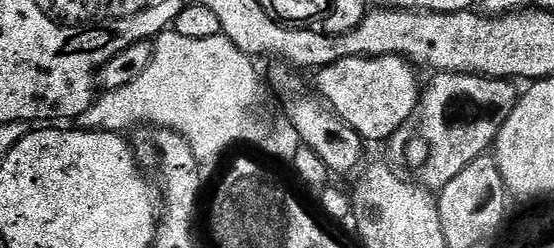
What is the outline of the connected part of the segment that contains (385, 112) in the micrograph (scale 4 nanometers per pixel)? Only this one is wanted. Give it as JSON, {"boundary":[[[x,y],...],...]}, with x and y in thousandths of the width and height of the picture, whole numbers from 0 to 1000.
{"boundary":[[[637,226],[579,278],[572,294],[570,371],[603,440],[603,456],[616,484],[628,492],[628,508],[635,508],[635,524],[643,524],[643,540],[653,548],[655,569],[690,565],[697,573],[715,540],[718,516],[735,500],[755,444],[758,339],[755,355],[755,306],[745,286],[753,290],[740,246],[726,238],[724,226]]]}

